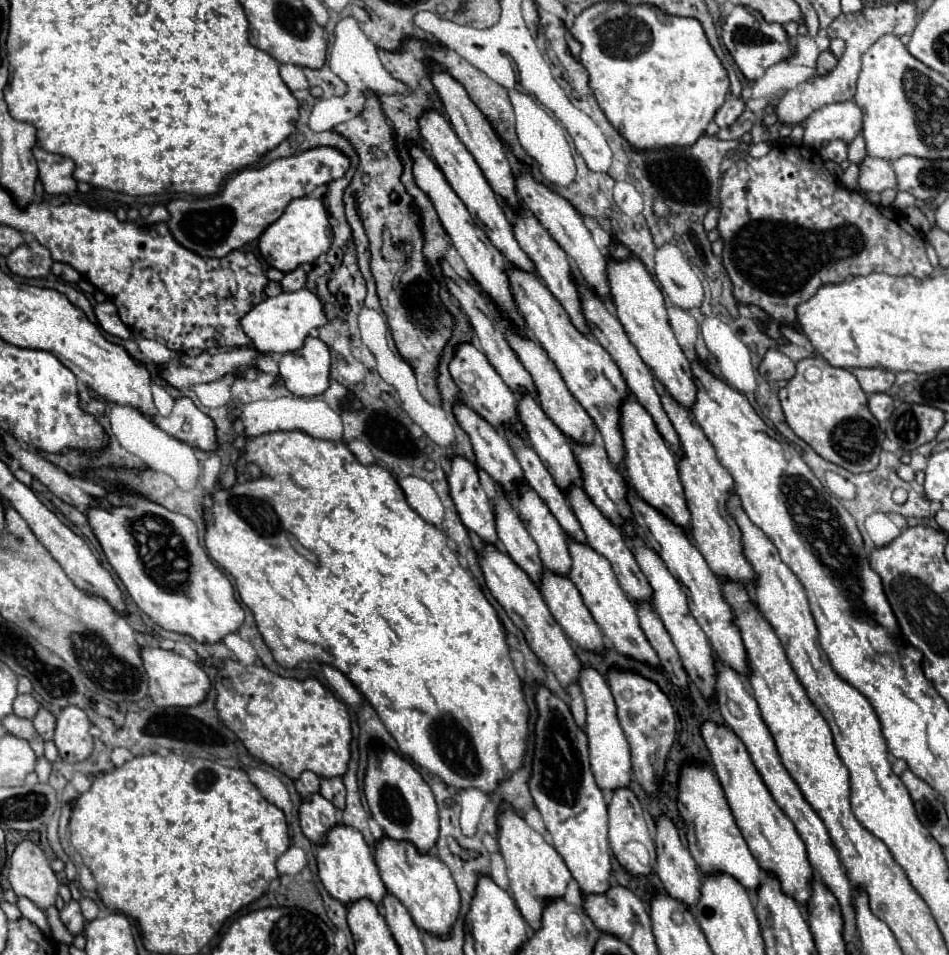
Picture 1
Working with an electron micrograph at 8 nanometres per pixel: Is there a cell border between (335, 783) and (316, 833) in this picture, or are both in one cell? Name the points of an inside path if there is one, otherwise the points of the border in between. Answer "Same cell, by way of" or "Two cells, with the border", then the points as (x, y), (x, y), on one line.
Two cells, with the border (319, 791), (321, 793), (321, 796), (324, 796), (325, 798), (327, 798), (327, 800), (330, 800), (339, 809), (339, 812)

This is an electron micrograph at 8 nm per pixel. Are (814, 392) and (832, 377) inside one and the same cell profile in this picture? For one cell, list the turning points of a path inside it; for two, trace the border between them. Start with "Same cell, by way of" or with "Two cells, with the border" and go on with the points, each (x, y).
Same cell, by way of (824, 388)

